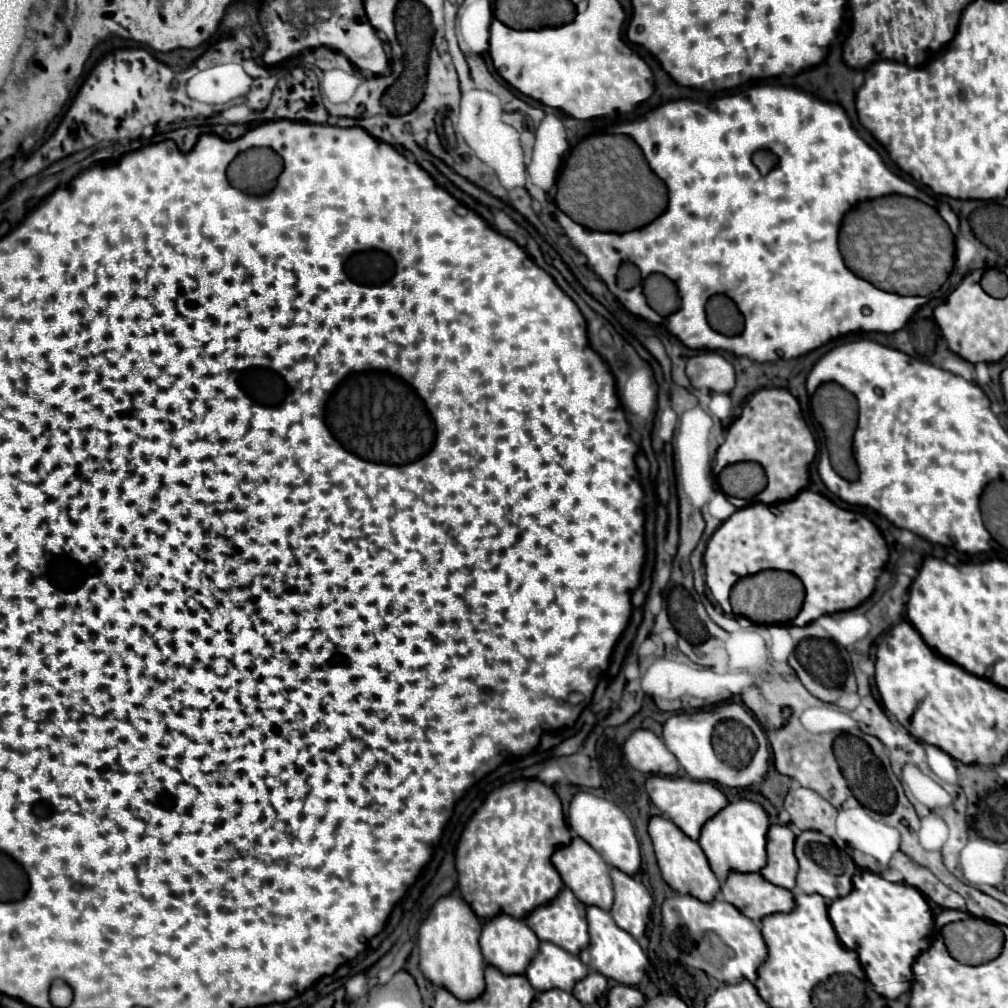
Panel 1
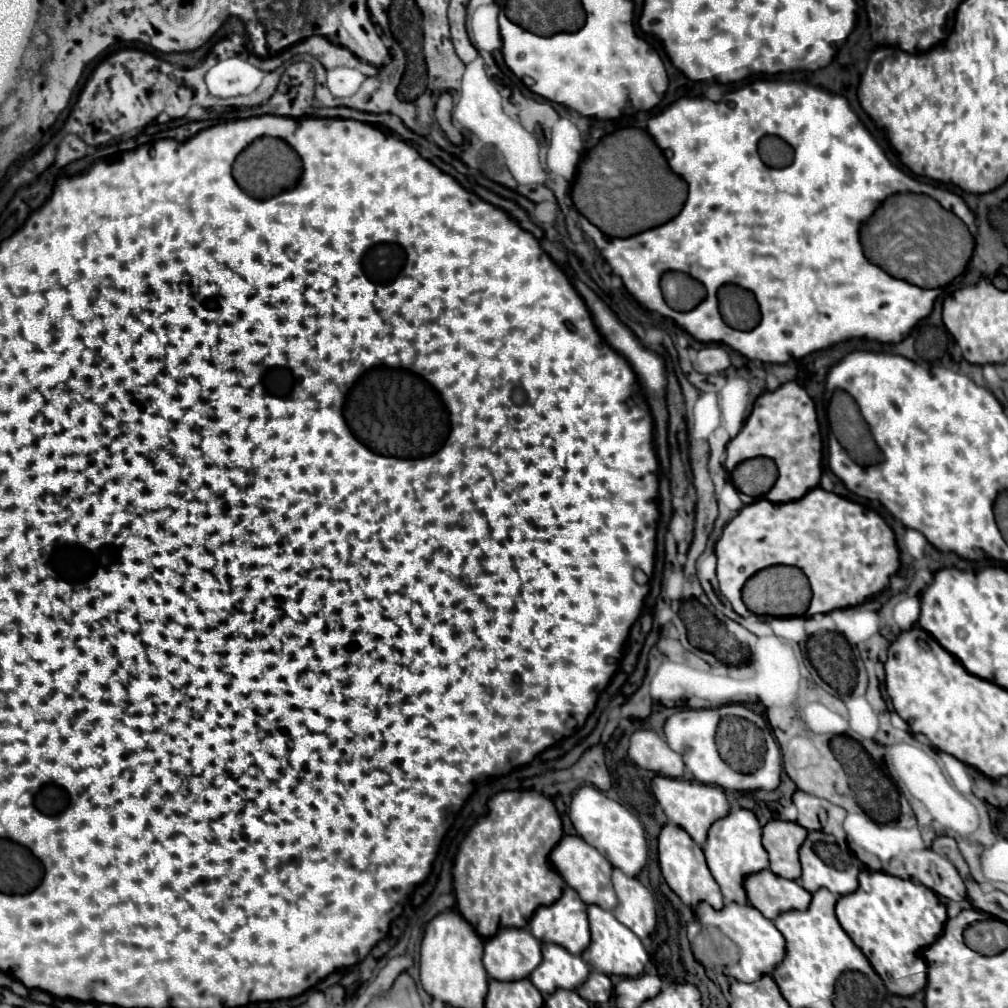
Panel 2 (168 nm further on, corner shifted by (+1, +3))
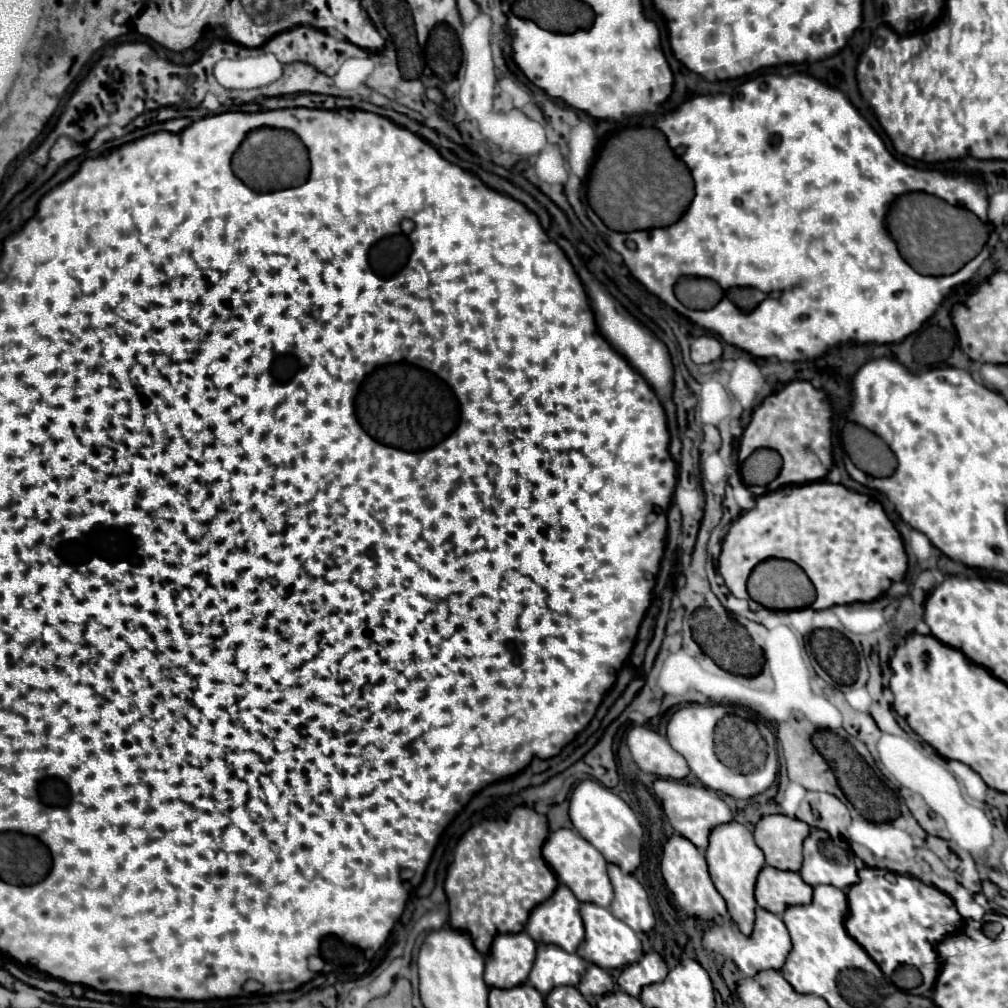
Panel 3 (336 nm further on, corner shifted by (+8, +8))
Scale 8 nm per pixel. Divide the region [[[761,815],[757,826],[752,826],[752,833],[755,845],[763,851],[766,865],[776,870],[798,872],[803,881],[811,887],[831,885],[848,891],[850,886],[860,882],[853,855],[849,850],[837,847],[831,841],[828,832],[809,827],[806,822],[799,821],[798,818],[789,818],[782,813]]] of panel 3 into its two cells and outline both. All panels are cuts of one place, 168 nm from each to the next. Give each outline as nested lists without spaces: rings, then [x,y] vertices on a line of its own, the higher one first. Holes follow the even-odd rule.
[[[782,813],[761,815],[757,826],[752,826],[752,833],[755,845],[763,851],[766,865],[776,870],[800,871],[803,842],[810,833],[808,824]]]
[[[810,827],[809,836],[803,842],[802,851],[804,859],[798,874],[811,887],[831,885],[840,890],[848,891],[850,886],[860,882],[858,869],[853,862],[853,855],[849,850],[837,847],[827,833],[821,829]]]

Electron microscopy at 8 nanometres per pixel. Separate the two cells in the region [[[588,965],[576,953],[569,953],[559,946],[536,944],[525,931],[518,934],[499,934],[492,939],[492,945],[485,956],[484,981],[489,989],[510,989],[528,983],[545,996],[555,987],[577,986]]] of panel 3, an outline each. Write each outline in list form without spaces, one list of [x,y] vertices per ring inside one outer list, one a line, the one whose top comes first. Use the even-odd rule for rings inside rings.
[[[525,931],[496,935],[484,961],[484,981],[488,988],[510,989],[528,983],[536,945]]]
[[[538,943],[528,984],[544,996],[555,987],[577,986],[588,965],[576,953],[569,953],[553,944]]]

